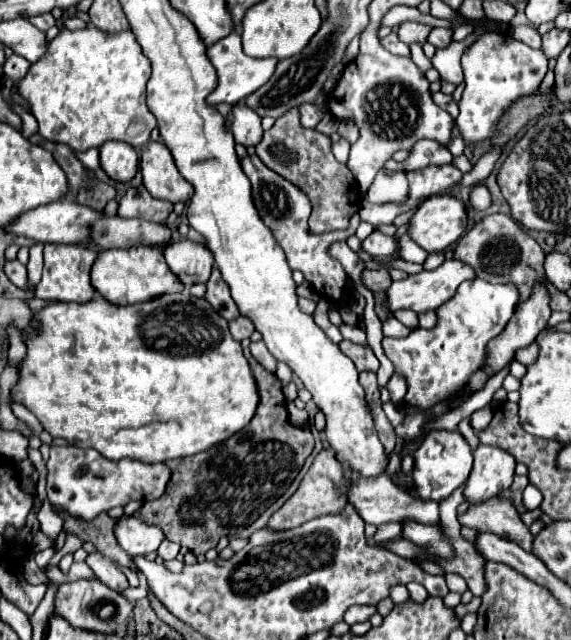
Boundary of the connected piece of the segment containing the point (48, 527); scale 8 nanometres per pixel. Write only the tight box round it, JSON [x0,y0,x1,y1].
[37,498,64,542]

